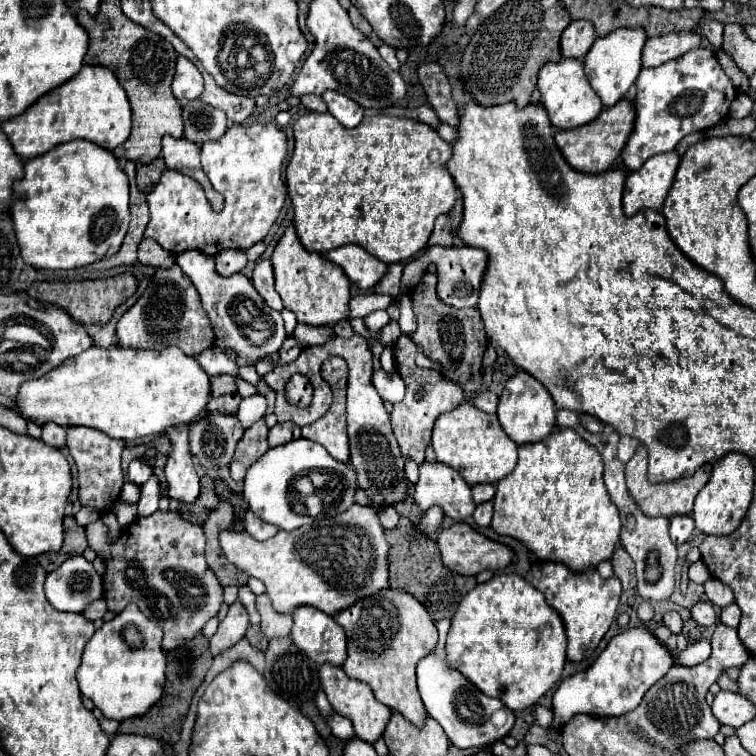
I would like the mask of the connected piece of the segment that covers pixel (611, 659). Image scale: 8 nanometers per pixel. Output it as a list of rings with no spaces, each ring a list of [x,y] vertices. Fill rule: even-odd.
[[[645,627],[625,629],[623,633],[615,635],[599,659],[587,669],[577,675],[565,679],[555,695],[553,695],[553,723],[557,731],[571,719],[571,715],[589,713],[595,717],[617,717],[633,711],[647,689],[657,683],[665,673],[671,669],[673,659],[669,651],[655,639],[655,635]]]

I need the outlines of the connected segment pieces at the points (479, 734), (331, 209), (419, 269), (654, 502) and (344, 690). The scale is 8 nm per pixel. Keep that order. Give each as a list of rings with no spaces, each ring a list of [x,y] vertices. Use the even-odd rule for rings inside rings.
[[[441,619],[441,621],[437,623],[437,629],[439,629],[439,645],[437,645],[437,651],[433,651],[431,655],[427,655],[425,659],[421,659],[421,661],[417,663],[417,687],[419,687],[421,699],[423,699],[423,703],[425,703],[425,709],[427,709],[427,713],[429,713],[435,721],[441,723],[441,727],[445,729],[449,741],[451,741],[453,745],[457,745],[459,749],[469,749],[469,747],[485,749],[485,747],[491,747],[493,743],[497,743],[497,741],[501,741],[503,737],[509,735],[509,731],[511,731],[511,727],[513,727],[513,723],[515,723],[515,715],[513,715],[513,711],[507,709],[497,697],[487,697],[487,695],[481,693],[473,683],[467,683],[467,679],[465,679],[459,671],[453,671],[451,667],[447,667],[447,663],[445,663],[445,649],[443,649],[443,647],[445,647],[447,631],[449,631],[449,619]],[[503,707],[505,707],[505,711],[507,711],[507,721],[505,721],[505,725],[497,727],[497,725],[491,723],[491,715],[493,715],[493,711],[499,711],[499,709],[503,709]]]
[[[307,113],[293,125],[295,149],[285,169],[289,197],[295,209],[293,225],[299,241],[311,253],[327,253],[335,247],[355,243],[383,263],[403,263],[427,247],[433,223],[441,213],[449,213],[457,187],[447,171],[451,145],[439,133],[419,121],[405,117],[373,115],[353,129],[345,129],[329,113]]]
[[[427,247],[417,259],[409,261],[405,265],[403,271],[403,279],[401,279],[401,291],[409,291],[411,287],[415,287],[415,283],[419,283],[421,273],[427,269],[429,263],[437,265],[437,295],[443,303],[451,305],[451,307],[477,307],[477,299],[479,299],[479,287],[483,281],[483,271],[487,269],[487,253],[483,249],[477,247]]]
[[[639,445],[635,455],[627,461],[625,465],[625,483],[627,483],[627,491],[633,497],[633,501],[637,503],[637,507],[647,515],[647,517],[675,517],[675,515],[687,515],[693,511],[693,501],[697,497],[697,491],[703,489],[703,485],[709,481],[711,477],[711,465],[703,465],[701,469],[695,471],[695,475],[691,477],[683,477],[677,481],[667,481],[667,483],[649,483],[647,481],[647,457],[645,457],[645,447]]]
[[[331,663],[321,665],[319,679],[321,679],[321,687],[323,687],[331,707],[339,715],[345,715],[347,719],[351,719],[351,723],[355,727],[355,735],[359,739],[367,741],[367,743],[375,743],[383,735],[383,731],[385,731],[385,727],[387,727],[389,719],[391,719],[391,709],[375,699],[375,695],[373,695],[369,685],[347,677],[347,673],[341,667],[337,667],[337,665],[331,665]]]

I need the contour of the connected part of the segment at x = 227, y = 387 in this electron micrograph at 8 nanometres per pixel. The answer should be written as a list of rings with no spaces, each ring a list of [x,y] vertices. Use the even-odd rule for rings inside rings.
[[[217,375],[217,377],[211,377],[211,395],[213,395],[213,397],[227,395],[229,391],[237,391],[235,377],[231,377],[231,375]]]

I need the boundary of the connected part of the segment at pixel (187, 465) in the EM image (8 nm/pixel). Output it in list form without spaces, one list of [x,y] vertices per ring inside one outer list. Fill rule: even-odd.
[[[189,425],[167,429],[169,441],[173,445],[173,453],[169,455],[169,461],[165,465],[165,477],[169,485],[167,497],[181,503],[193,503],[199,497],[199,477],[195,473],[193,457],[189,453],[187,431]]]

